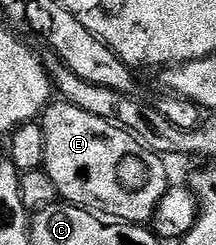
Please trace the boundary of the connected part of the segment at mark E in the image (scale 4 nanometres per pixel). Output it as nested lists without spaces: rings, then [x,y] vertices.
[[[64,101],[48,104],[41,124],[45,137],[43,170],[64,202],[126,224],[143,225],[154,218],[156,205],[170,182],[160,154],[141,147],[128,132]]]

